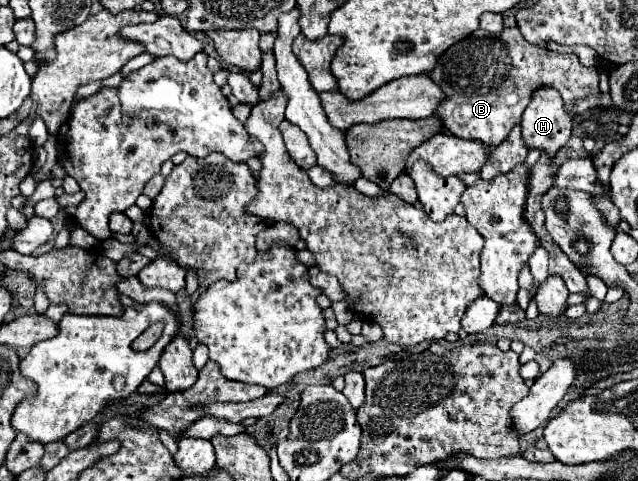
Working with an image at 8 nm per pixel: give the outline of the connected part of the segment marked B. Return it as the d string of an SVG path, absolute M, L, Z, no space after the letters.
M505 27L503 33L499 35L489 35L483 29L477 29L475 33L471 33L469 37L461 39L455 43L455 47L461 47L461 51L447 51L443 53L433 71L429 73L429 77L443 89L445 93L445 101L441 101L435 109L435 115L443 119L443 125L455 135L455 137L463 137L463 139L481 139L487 145L499 145L513 129L513 125L521 123L523 111L531 101L531 95L535 93L535 89L541 87L553 87L559 91L561 99L563 99L563 107L565 111L575 119L579 117L577 113L573 113L575 109L575 101L577 99L585 99L585 97L599 97L599 71L597 67L583 67L577 59L575 53L555 53L549 51L545 47L537 47L537 45L529 45L529 41L525 41L525 37L521 37L521 31L515 27Z

